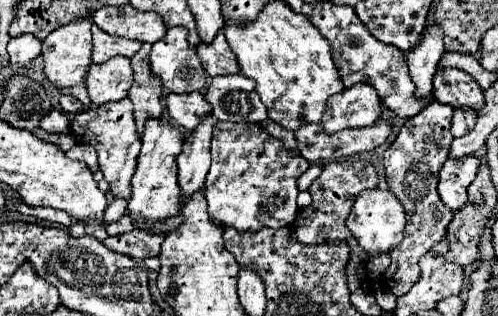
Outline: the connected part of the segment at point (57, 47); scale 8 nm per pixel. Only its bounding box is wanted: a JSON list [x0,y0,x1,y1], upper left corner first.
[42,19,94,89]

